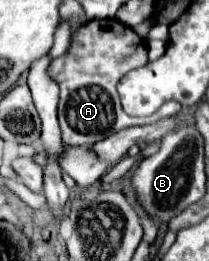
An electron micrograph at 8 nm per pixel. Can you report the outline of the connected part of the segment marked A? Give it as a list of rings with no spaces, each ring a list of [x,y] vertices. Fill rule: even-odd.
[[[92,20],[90,24],[84,24],[78,30],[78,36],[72,38],[70,52],[56,58],[48,68],[48,76],[60,86],[58,122],[62,140],[66,144],[90,146],[108,138],[108,132],[116,134],[130,126],[152,124],[160,118],[178,114],[182,110],[178,102],[166,102],[156,110],[156,114],[150,114],[146,118],[128,116],[122,110],[120,98],[116,98],[116,84],[126,72],[130,72],[132,68],[140,68],[146,62],[146,40],[142,40],[132,28],[126,28],[118,20]]]

